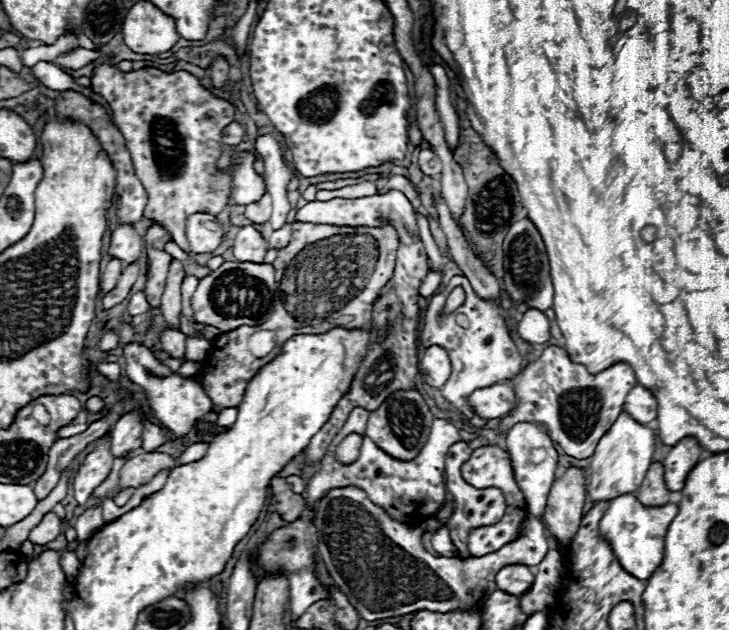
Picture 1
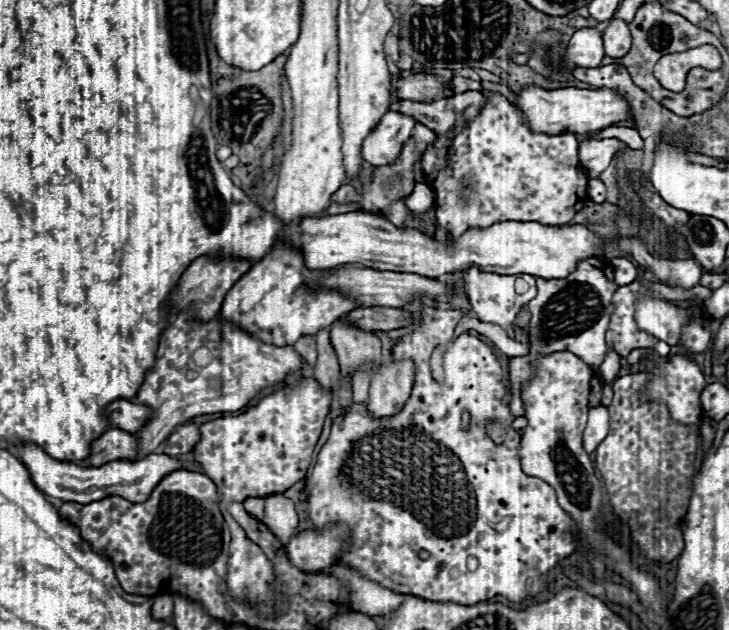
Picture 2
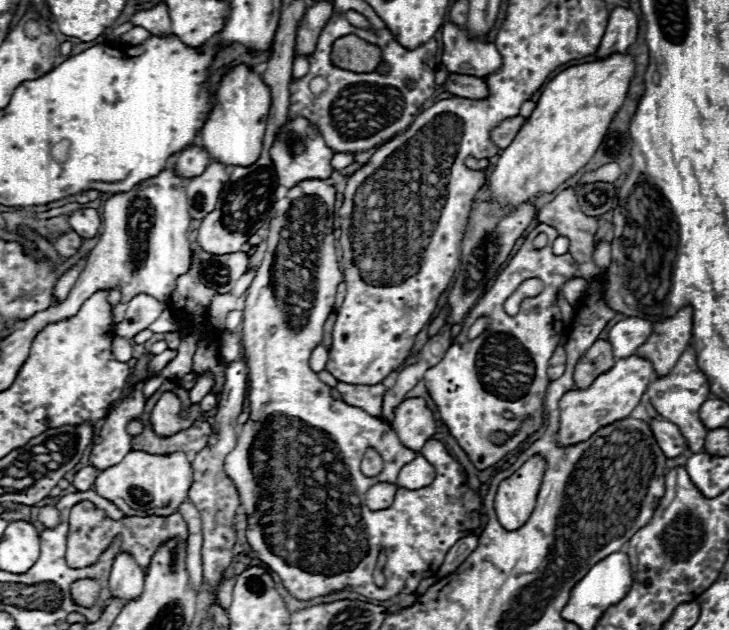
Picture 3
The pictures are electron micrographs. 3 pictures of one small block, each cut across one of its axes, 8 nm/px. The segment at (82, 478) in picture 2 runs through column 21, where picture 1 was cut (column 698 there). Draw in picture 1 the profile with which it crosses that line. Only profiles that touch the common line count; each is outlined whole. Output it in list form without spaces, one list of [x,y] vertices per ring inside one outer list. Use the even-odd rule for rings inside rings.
[[[686,436],[678,444],[674,444],[664,458],[664,482],[670,492],[680,492],[684,486],[684,480],[688,472],[694,468],[694,464],[700,460],[700,444],[694,436]]]

